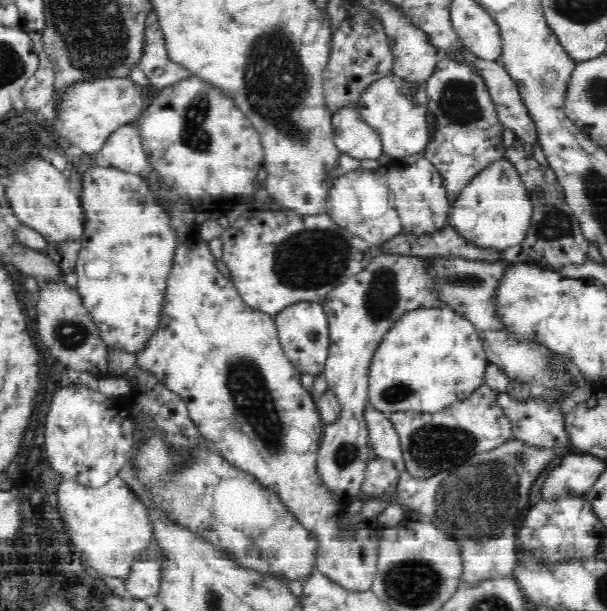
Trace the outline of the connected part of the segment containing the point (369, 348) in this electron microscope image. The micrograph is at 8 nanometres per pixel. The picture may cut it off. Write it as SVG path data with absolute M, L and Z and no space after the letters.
M375 253L374 259L347 281L341 282L328 296L324 298L323 307L328 314L330 328L330 348L324 367L324 374L330 390L336 395L341 411L333 423L326 424L322 432L318 449L318 471L325 485L336 492L340 499L346 497L363 496L364 472L368 460L373 457L369 443L368 420L366 418L369 405L368 375L369 365L378 345L385 335L397 324L407 312L415 312L418 309L451 308L452 302L443 296L443 284L441 284L440 263L436 259L423 257L402 258L397 253Z

